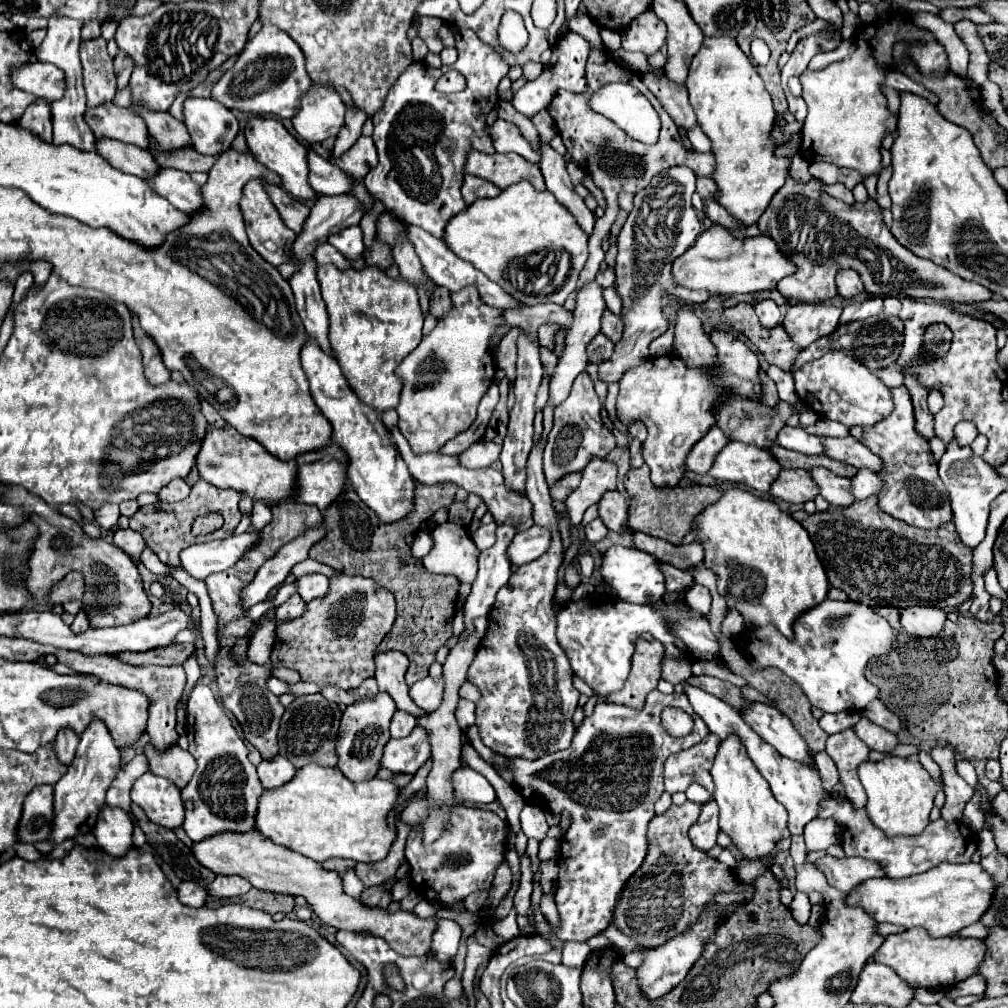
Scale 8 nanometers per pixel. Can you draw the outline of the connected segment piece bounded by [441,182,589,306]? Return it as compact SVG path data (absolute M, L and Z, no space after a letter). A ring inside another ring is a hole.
M519 182L503 190L497 198L479 198L475 204L467 206L459 216L453 216L447 222L443 232L443 242L455 256L471 262L481 270L489 280L505 288L513 298L527 306L541 302L563 304L565 298L575 290L579 272L587 260L587 234L577 226L573 216L555 200L551 192L537 192L529 182ZM541 250L565 250L569 254L569 268L565 272L563 286L549 286L547 292L523 292L517 284L509 284L505 276L509 262L517 256L529 256Z

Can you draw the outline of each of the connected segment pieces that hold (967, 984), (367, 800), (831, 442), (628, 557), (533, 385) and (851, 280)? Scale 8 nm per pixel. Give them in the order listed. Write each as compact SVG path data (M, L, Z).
M975 974L975 976L971 976L971 978L967 978L967 980L959 982L959 984L955 984L955 988L949 988L947 990L947 998L955 1000L957 996L965 996L965 994L977 994L977 996L981 996L983 990L985 990L985 980L983 980L983 976Z
M307 764L299 768L283 788L275 790L263 790L259 796L259 808L255 814L255 830L261 836L267 836L267 840L273 840L275 844L281 844L293 852L299 852L319 864L323 864L329 858L351 858L355 862L379 862L387 856L395 832L387 826L387 814L393 808L393 802L397 798L399 788L391 782L373 778L369 782L351 782L339 772L339 768L323 768L319 764Z
M819 436L819 438L823 440L827 458L847 462L855 468L869 468L873 472L879 472L881 460L867 446L863 446L859 440L855 440L853 436L845 436L845 438Z
M611 546L603 558L601 558L601 566L597 568L603 582L607 582L617 596L623 602L629 604L657 604L661 600L661 596L665 594L665 584L663 584L663 574L657 568L657 560L647 554L641 552L637 548L625 548L625 546Z
M525 334L517 340L519 358L517 358L517 380L515 380L515 406L509 412L509 424L507 424L507 436L501 450L501 464L503 464L503 476L505 484L511 490L523 492L525 488L525 462L529 456L529 450L533 446L533 418L535 418L535 396L537 388L543 380L543 366L539 360L539 344L529 340Z
M841 270L837 274L835 282L837 282L837 294L845 300L851 300L863 292L863 284L861 284L859 274L855 270Z

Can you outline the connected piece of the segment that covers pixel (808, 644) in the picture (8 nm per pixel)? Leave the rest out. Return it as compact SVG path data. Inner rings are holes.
M827 598L819 606L807 610L795 622L793 628L795 628L793 640L787 640L785 636L781 636L773 626L767 626L761 630L749 630L745 634L745 638L749 638L749 652L753 656L751 664L755 668L767 668L767 666L779 668L783 674L787 674L791 680L795 680L795 684L799 684L803 688L811 706L821 708L825 713L861 711L871 700L875 700L879 696L879 688L875 688L875 684L871 684L863 676L863 670L871 658L885 656L887 652L891 652L891 648L895 648L897 630L891 628L891 624L887 624L887 618L879 616L875 608L853 602L853 600L841 602L841 600Z

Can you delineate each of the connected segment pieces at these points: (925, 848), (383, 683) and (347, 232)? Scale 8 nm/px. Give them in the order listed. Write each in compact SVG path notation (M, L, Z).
M831 794L825 796L823 808L819 808L819 818L833 818L841 828L841 846L845 856L861 856L881 864L889 878L905 878L913 874L927 872L941 862L969 862L977 850L977 836L973 830L961 822L947 822L943 818L931 822L921 836L895 836L888 838L879 828L875 828L865 812L865 808L851 808L849 800L835 800Z
M375 652L375 680L379 684L379 690L385 690L391 694L399 710L405 710L413 716L428 716L423 712L409 696L407 684L405 684L405 672L409 668L407 656L403 652Z
M353 226L353 228L345 228L341 234L331 236L329 244L335 246L349 262L357 260L363 254L363 236L361 236L361 228Z

